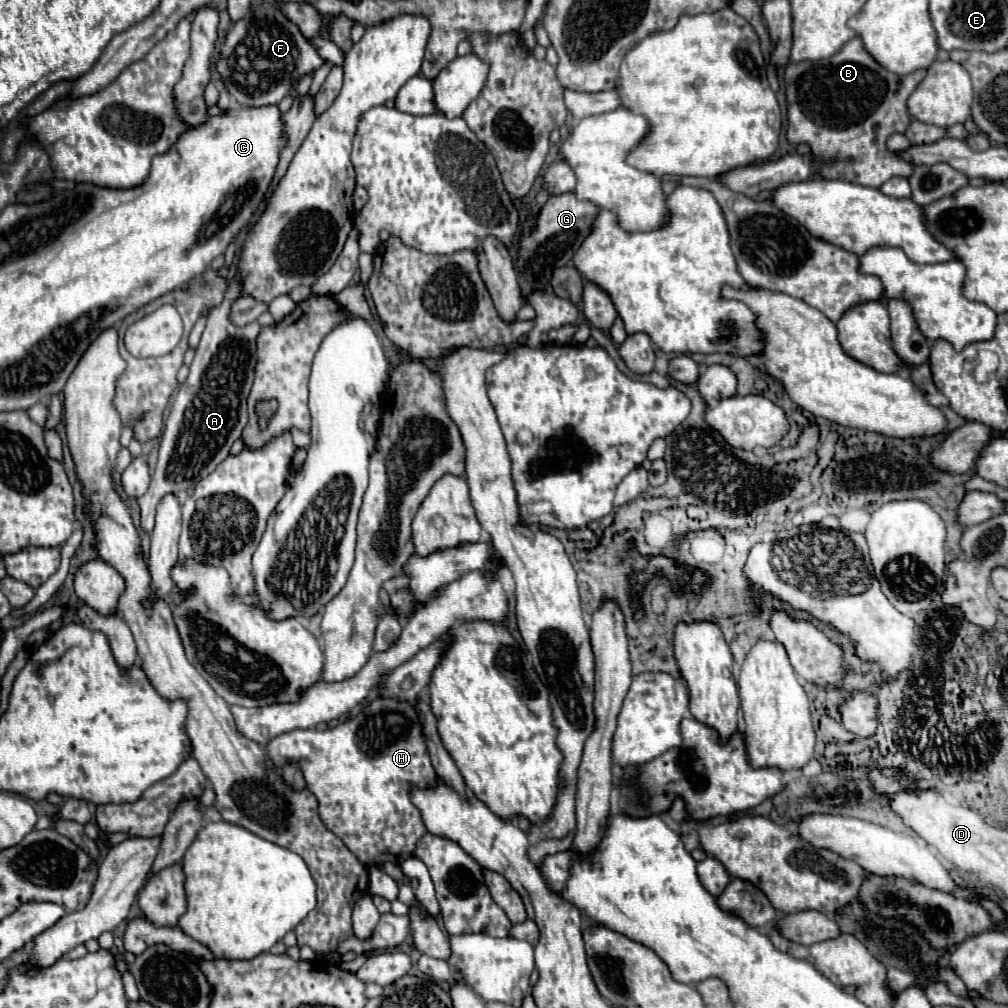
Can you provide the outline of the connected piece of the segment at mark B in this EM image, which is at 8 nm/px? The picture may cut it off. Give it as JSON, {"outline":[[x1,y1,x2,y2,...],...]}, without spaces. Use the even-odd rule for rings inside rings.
{"outline":[[853,38,831,58,817,60,817,62,799,62,799,64,791,62,785,70,785,94,789,102,787,140,793,144,807,142,813,156,823,156,823,160,831,160,831,164,827,164,827,168,819,172,819,176,825,180,847,180,853,184,879,188,893,176,911,176,915,164,903,160,895,152,889,154,885,142,891,134,905,132,907,124,911,124,907,98,921,84,925,74,927,74,925,70,915,70,907,76,899,76,885,70,865,50,861,38]]}

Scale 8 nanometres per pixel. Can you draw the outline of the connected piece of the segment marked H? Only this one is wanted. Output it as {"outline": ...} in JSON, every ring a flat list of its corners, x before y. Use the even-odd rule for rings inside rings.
{"outline":[[377,698,369,704,367,710,361,710,353,720,341,722,331,730,293,730,273,738,265,746,267,758,281,768,283,764,299,764,303,768,303,776,307,788,315,794,319,802,319,816,327,830,343,840,343,844,365,864,381,864,403,860,413,856,415,844,427,832,421,820,419,810,409,800,409,788,431,786,435,782,435,770,431,766,427,746,421,734,421,722,417,718,415,706,409,702]]}

